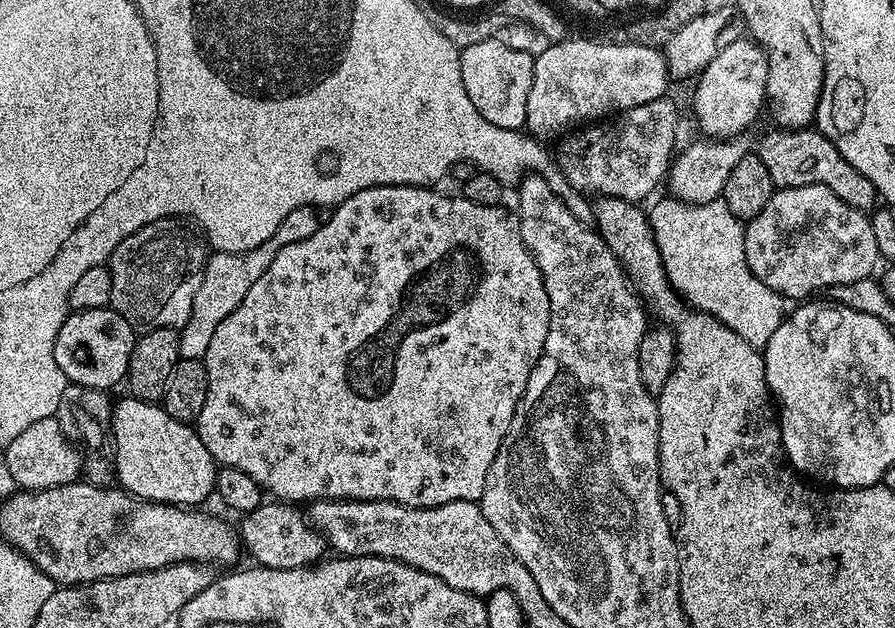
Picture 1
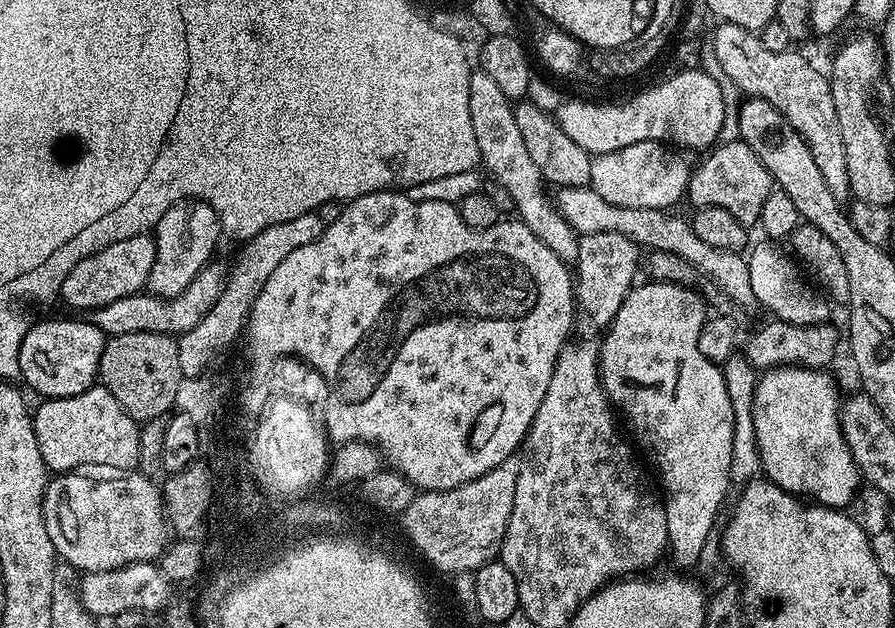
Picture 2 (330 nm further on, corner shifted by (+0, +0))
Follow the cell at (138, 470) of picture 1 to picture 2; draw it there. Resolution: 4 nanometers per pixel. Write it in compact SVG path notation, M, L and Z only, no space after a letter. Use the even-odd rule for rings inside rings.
M93 386L88 388L82 394L74 394L66 398L44 398L39 401L41 404L35 405L32 412L32 421L34 422L34 434L38 438L38 450L42 450L42 462L46 462L49 473L63 474L73 470L83 469L83 464L97 464L98 467L104 468L100 470L132 470L136 468L138 462L138 438L140 437L140 424L130 418L130 414L126 414L126 410L122 410L122 406L118 406L118 398L114 398L114 394L110 394L110 390L106 390L102 386Z

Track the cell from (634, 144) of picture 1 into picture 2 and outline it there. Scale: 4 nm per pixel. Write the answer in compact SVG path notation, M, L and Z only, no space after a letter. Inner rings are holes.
M643 140L622 146L622 150L610 150L610 154L592 157L590 186L614 206L671 209L671 204L683 201L688 191L690 164L679 155L683 156L658 140Z

